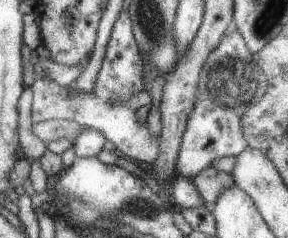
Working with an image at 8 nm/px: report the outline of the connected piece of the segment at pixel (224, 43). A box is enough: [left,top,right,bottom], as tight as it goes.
[175,30,269,179]

